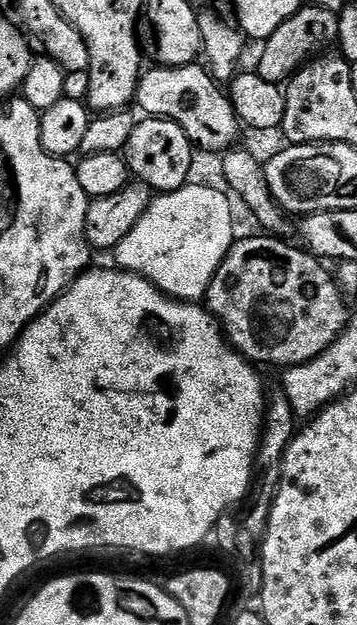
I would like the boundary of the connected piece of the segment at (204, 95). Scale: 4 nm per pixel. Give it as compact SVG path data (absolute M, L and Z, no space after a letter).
M154 66L150 71L147 69L136 86L134 100L143 115L178 123L197 149L222 154L235 147L236 136L242 126L231 99L220 92L219 83L212 74L199 66Z

